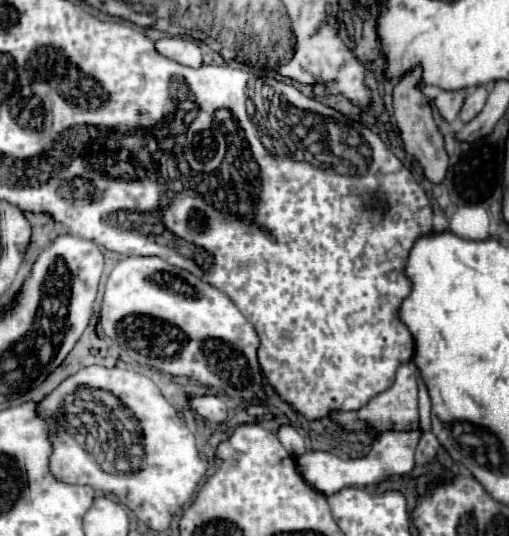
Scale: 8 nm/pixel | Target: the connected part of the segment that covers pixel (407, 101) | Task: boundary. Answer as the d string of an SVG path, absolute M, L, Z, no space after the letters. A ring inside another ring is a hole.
M417 65L415 69L411 69L409 73L405 73L403 77L399 77L399 81L393 87L393 105L395 105L395 119L397 119L397 127L401 131L401 139L405 143L407 153L411 153L423 167L425 177L431 183L441 183L445 179L447 167L449 167L449 155L445 151L445 141L443 135L437 127L437 123L433 121L433 107L431 103L423 97L421 91L421 65Z

